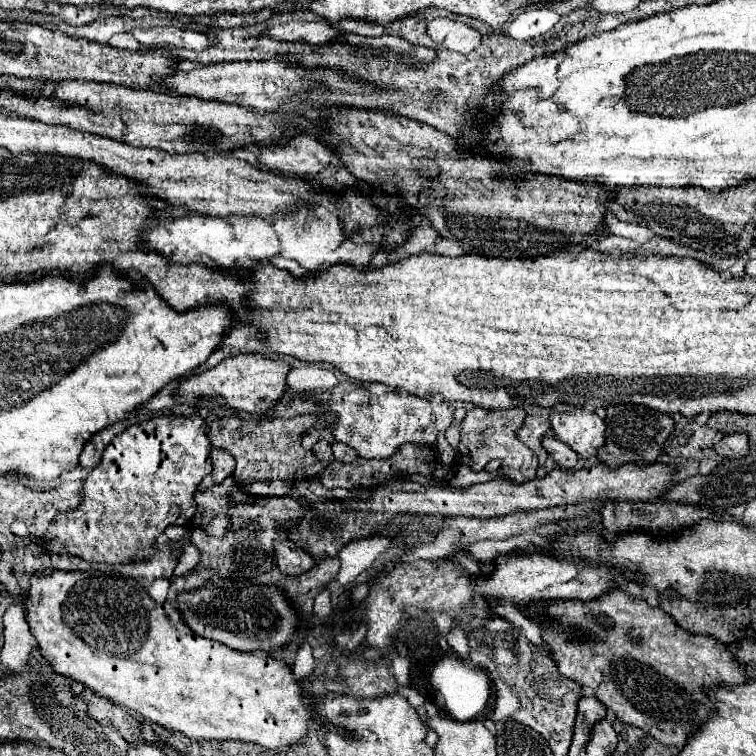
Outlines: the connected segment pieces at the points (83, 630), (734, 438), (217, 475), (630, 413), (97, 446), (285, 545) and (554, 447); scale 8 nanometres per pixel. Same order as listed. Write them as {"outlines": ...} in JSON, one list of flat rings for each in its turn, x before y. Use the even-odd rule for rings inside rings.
{"outlines":[[[40,569,30,581,24,607,32,635,56,673,190,739,232,739,284,751,306,737,310,723,322,725,314,711,316,703,304,693,302,679,294,675,288,663,270,655,240,653,194,635,180,619,174,603,154,601,132,577,102,571]],[[732,433,732,435,724,435,716,445,714,451,720,457,728,457,728,459,740,459,748,453,748,435,746,433]],[[212,447,210,449,210,459,212,459,210,479,214,483,222,483,234,471,234,457,226,455,226,451,218,451,216,447]],[[616,405,606,409,606,445,598,451,598,457,606,465,624,465,634,461,656,461,664,441,674,429,674,421,670,415,656,413,648,407,640,405]],[[94,435,94,439,90,439,90,443,86,443,86,447,80,455,80,467,94,469,100,463,102,451,104,451,104,443,102,443,100,435]],[[274,541,274,553,276,553,276,563,284,575,300,575,308,571,314,565,314,559,296,547,292,541]],[[544,437,544,447,546,451,554,457,554,461,562,467,562,469,572,469,578,463,578,453,572,451,566,443,554,439,554,437]]]}

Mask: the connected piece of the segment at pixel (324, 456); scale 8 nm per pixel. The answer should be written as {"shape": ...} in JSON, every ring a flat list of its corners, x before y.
{"shape":[[325,440,318,441,312,448,312,451,324,465,328,465,328,463,332,463,334,461,334,453,332,453,332,447,330,447,330,443]]}

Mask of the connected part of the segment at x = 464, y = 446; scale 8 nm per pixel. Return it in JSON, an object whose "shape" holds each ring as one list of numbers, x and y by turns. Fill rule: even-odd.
{"shape":[[522,407,496,411,496,409,470,409,460,429,460,445,458,445,458,461,470,465,474,471,482,471,484,465,492,459,502,461,502,477,512,483,526,483,534,479,538,469,536,455,518,439,518,427,522,427,526,419,526,411]]}

